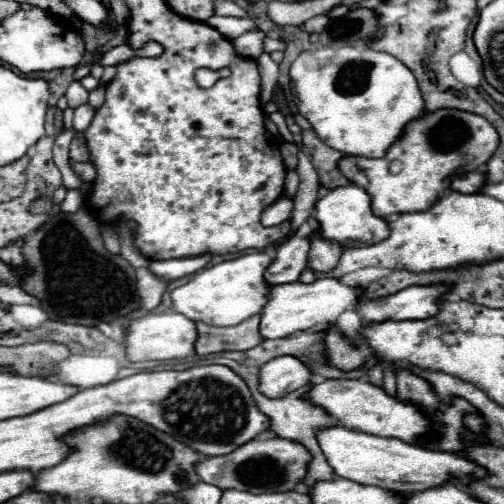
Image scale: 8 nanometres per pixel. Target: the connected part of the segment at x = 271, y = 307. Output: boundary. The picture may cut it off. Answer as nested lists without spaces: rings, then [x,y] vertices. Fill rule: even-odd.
[[[319,278],[313,284],[279,284],[271,288],[271,298],[263,308],[261,336],[263,338],[285,338],[295,332],[309,330],[317,324],[333,324],[341,312],[355,310],[359,304],[359,292],[339,278]]]

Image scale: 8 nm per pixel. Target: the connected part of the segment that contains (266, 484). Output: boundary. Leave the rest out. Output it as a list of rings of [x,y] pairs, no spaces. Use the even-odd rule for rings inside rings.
[[[279,436],[255,438],[229,456],[205,458],[197,464],[197,474],[203,482],[213,484],[221,490],[245,490],[253,494],[265,492],[287,492],[295,490],[297,484],[303,484],[305,472],[309,472],[309,450],[295,440],[281,440]]]

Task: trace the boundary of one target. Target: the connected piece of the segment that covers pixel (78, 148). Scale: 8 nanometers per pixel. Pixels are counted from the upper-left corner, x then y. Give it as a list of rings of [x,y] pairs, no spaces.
[[[75,132],[75,138],[73,138],[71,148],[69,148],[69,158],[73,162],[91,162],[89,160],[89,148],[87,148],[85,136],[81,132]]]

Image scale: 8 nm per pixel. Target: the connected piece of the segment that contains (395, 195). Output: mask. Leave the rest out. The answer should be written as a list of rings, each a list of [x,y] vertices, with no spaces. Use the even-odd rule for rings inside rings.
[[[437,110],[409,122],[401,138],[383,158],[345,156],[339,168],[353,184],[369,192],[373,212],[385,218],[393,212],[423,212],[431,208],[439,196],[449,190],[453,176],[483,168],[497,150],[497,144],[497,130],[483,116],[463,110]],[[393,162],[401,164],[399,172],[391,172]]]

